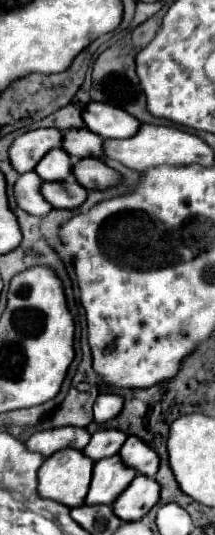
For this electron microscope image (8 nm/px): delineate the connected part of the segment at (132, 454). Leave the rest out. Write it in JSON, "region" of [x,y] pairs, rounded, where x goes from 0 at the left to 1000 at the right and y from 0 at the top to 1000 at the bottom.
{"region":[[[600,815],[581,830],[553,841],[553,852],[572,856],[572,867],[619,875],[637,886],[712,893],[740,875],[740,852],[637,815]]]}

